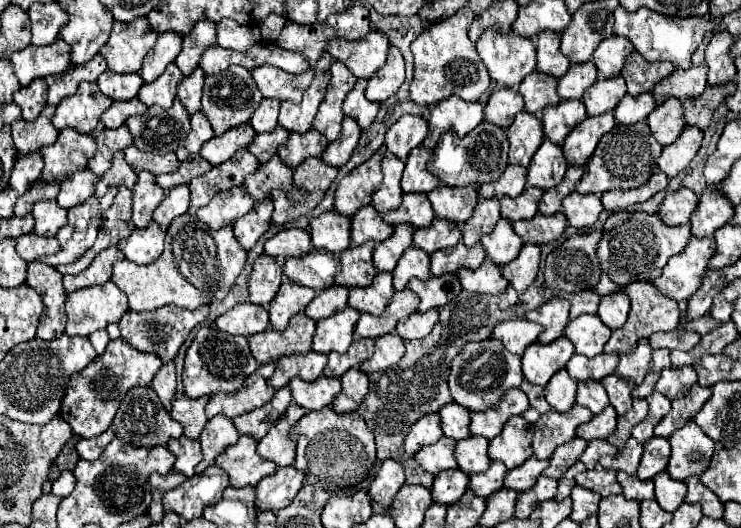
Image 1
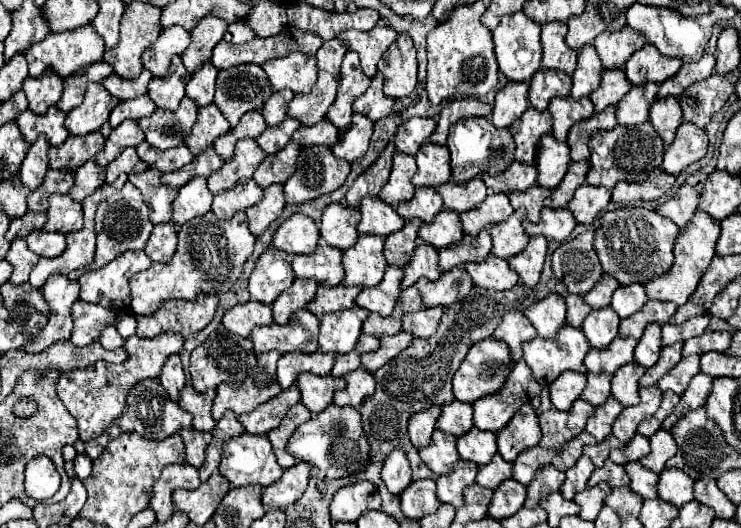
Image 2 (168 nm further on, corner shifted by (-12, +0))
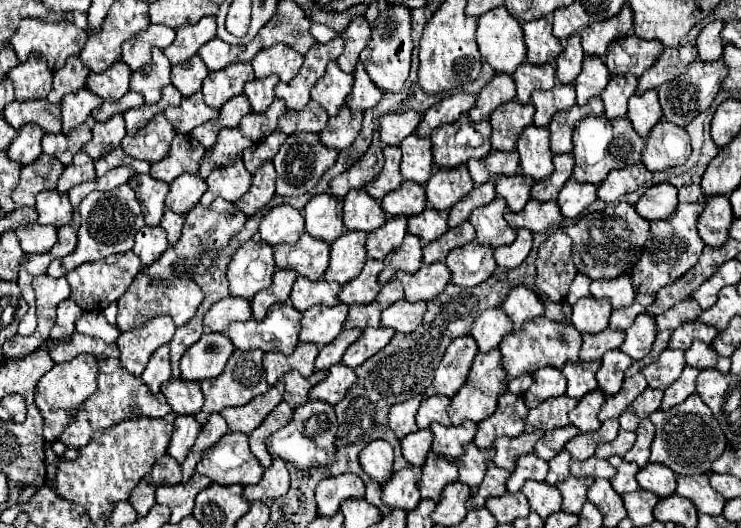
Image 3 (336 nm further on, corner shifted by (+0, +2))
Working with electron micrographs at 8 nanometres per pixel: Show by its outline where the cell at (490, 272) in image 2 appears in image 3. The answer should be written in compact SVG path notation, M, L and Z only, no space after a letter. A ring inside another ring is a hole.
M476 242L454 248L446 256L446 266L452 274L452 282L458 286L478 286L486 282L494 270L494 250L490 246L480 246Z

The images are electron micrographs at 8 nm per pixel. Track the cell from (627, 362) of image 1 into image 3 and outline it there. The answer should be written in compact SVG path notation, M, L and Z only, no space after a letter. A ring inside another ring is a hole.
M640 314L632 322L632 326L626 330L626 340L622 342L620 350L626 352L632 360L640 360L650 352L654 336L656 336L654 318L648 314Z

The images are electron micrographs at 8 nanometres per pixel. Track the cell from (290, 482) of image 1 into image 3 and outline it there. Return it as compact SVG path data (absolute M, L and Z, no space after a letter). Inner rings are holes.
M274 458L272 468L268 468L262 476L262 480L254 486L244 486L244 498L248 502L264 502L270 504L272 500L276 500L278 496L284 496L290 488L290 474L288 474L288 466L284 460Z

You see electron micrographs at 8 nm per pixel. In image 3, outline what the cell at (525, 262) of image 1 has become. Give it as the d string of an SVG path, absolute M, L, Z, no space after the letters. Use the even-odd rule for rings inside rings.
M522 228L522 230L518 230L514 244L500 246L494 250L494 258L496 258L498 266L512 270L512 268L518 268L526 260L530 250L532 250L532 232Z

